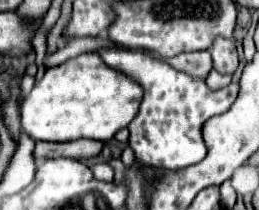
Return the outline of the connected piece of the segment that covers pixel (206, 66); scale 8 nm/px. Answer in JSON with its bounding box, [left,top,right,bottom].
[164,51,212,77]

